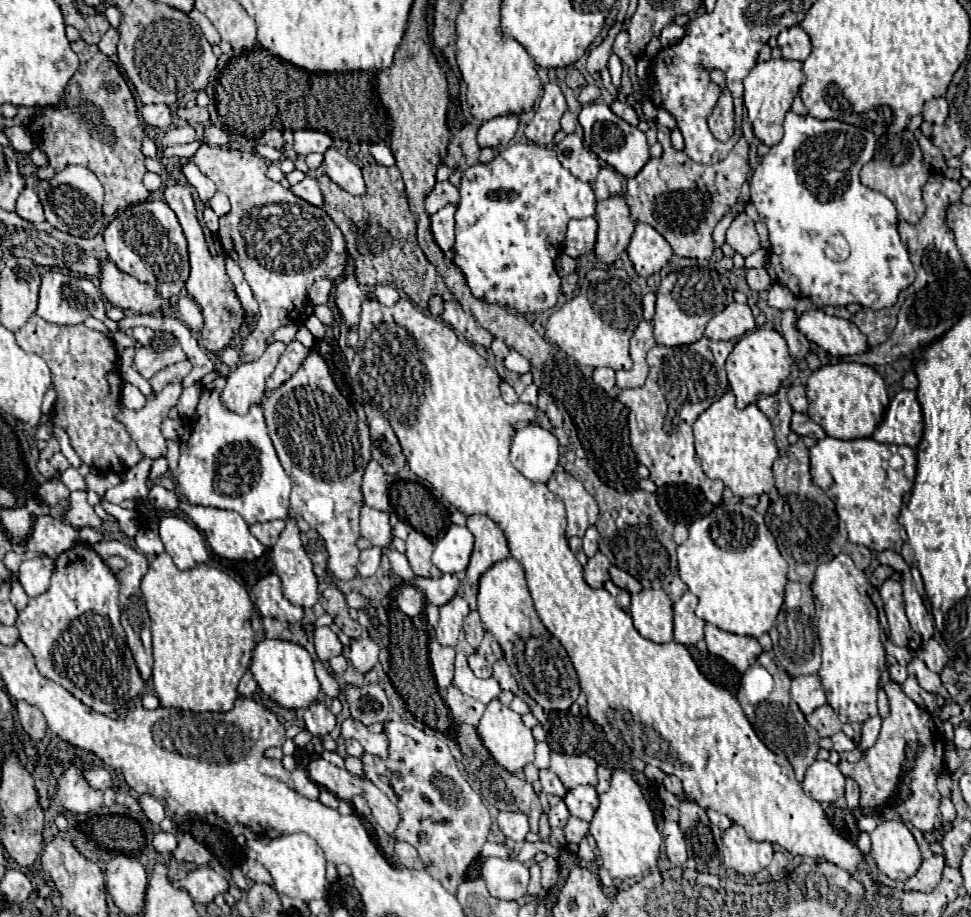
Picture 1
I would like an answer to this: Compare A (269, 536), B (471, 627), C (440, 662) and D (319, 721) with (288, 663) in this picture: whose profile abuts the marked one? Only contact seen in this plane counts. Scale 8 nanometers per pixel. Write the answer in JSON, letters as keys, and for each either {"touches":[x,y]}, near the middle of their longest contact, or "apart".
{"A":"apart","B":"apart","C":"apart","D":{"touches":[310,703]}}

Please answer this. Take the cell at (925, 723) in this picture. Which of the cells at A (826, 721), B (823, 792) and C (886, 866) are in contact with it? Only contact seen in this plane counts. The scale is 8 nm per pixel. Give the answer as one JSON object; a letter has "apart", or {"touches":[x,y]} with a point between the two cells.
{"A":"apart","B":{"touches":[841,771]},"C":{"touches":[894,819]}}

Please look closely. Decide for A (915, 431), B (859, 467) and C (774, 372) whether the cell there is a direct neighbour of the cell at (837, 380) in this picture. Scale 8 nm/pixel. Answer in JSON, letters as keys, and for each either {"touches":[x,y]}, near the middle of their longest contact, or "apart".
{"A":{"touches":[882,419]},"B":{"touches":[847,439]},"C":"apart"}

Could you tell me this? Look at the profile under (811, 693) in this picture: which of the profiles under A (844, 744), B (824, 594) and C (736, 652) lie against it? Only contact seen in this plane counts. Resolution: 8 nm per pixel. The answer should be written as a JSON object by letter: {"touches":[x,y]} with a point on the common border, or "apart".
{"A":"apart","B":{"touches":[822,687]},"C":"apart"}

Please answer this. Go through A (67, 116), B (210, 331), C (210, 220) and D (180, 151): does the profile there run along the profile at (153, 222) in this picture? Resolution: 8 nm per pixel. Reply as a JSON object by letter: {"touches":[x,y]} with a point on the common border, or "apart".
{"A":{"touches":[131,205]},"B":{"touches":[184,236]},"C":"apart","D":"apart"}

